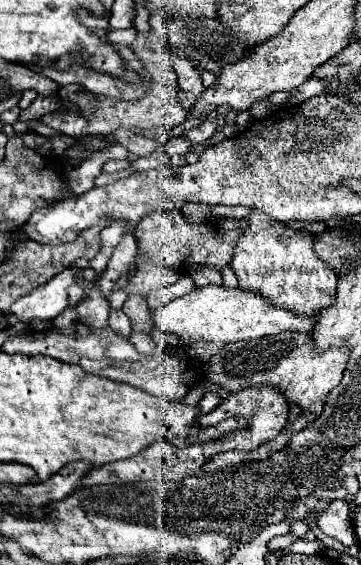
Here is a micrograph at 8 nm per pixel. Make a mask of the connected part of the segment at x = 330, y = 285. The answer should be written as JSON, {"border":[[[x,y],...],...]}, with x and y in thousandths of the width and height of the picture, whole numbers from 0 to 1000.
{"border":[[[695,377],[640,462],[662,508],[729,522],[762,543],[784,543],[828,558],[884,561],[889,547],[928,536],[934,490],[873,451],[867,423],[867,412],[806,405],[773,391],[756,391],[734,377]]]}

